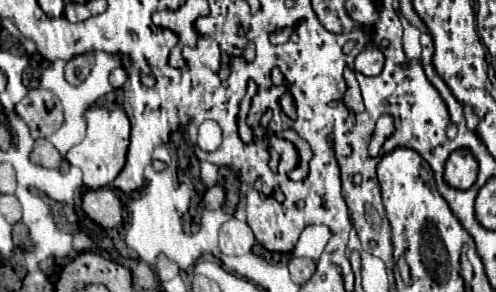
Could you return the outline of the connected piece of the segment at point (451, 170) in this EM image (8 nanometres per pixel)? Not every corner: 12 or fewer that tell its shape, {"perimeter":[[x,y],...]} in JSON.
{"perimeter":[[467,149],[445,161],[443,179],[453,189],[469,189],[477,161]]}

